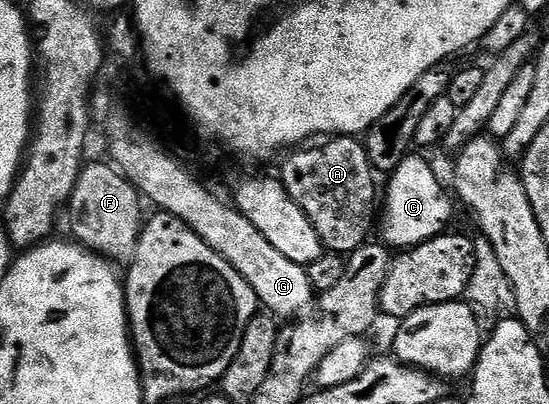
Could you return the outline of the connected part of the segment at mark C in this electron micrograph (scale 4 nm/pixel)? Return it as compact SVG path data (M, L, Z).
M411 152L388 177L387 196L385 198L384 195L383 213L379 218L379 234L381 230L384 238L382 241L388 247L397 247L394 248L397 250L412 249L444 233L453 214L453 206L432 166L416 154Z

